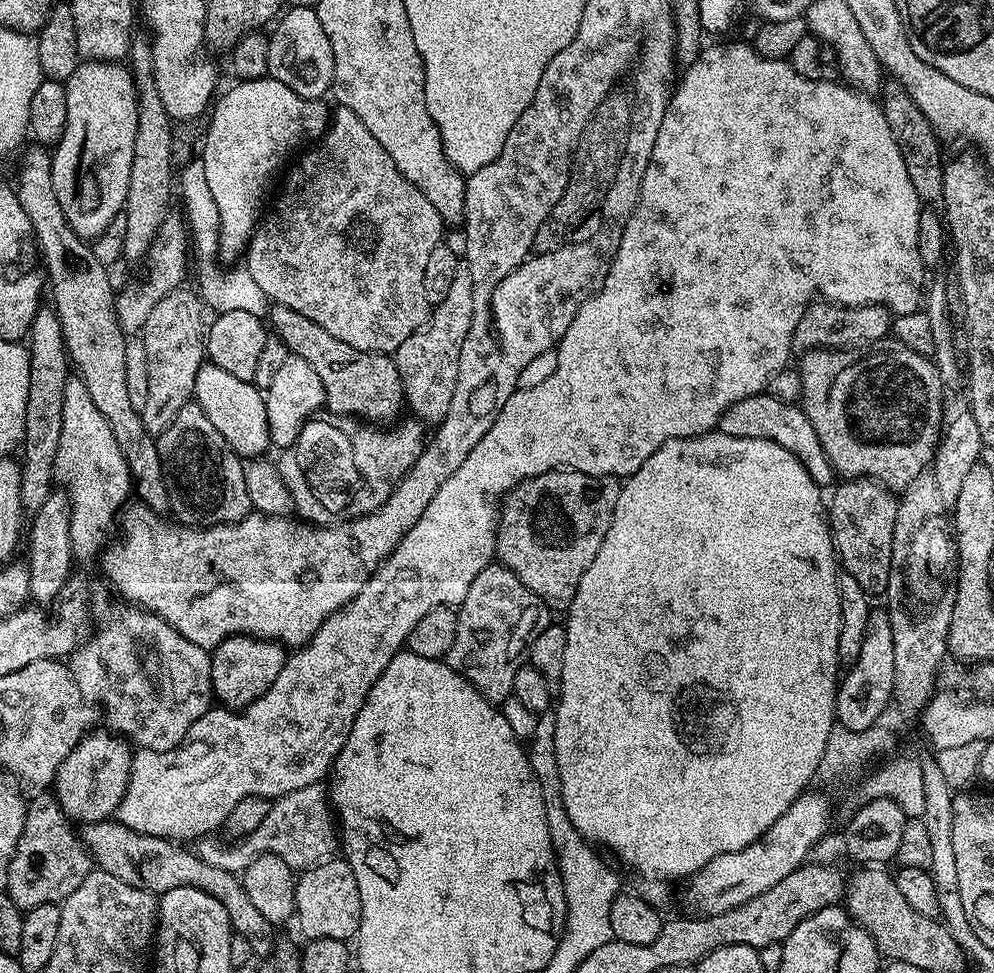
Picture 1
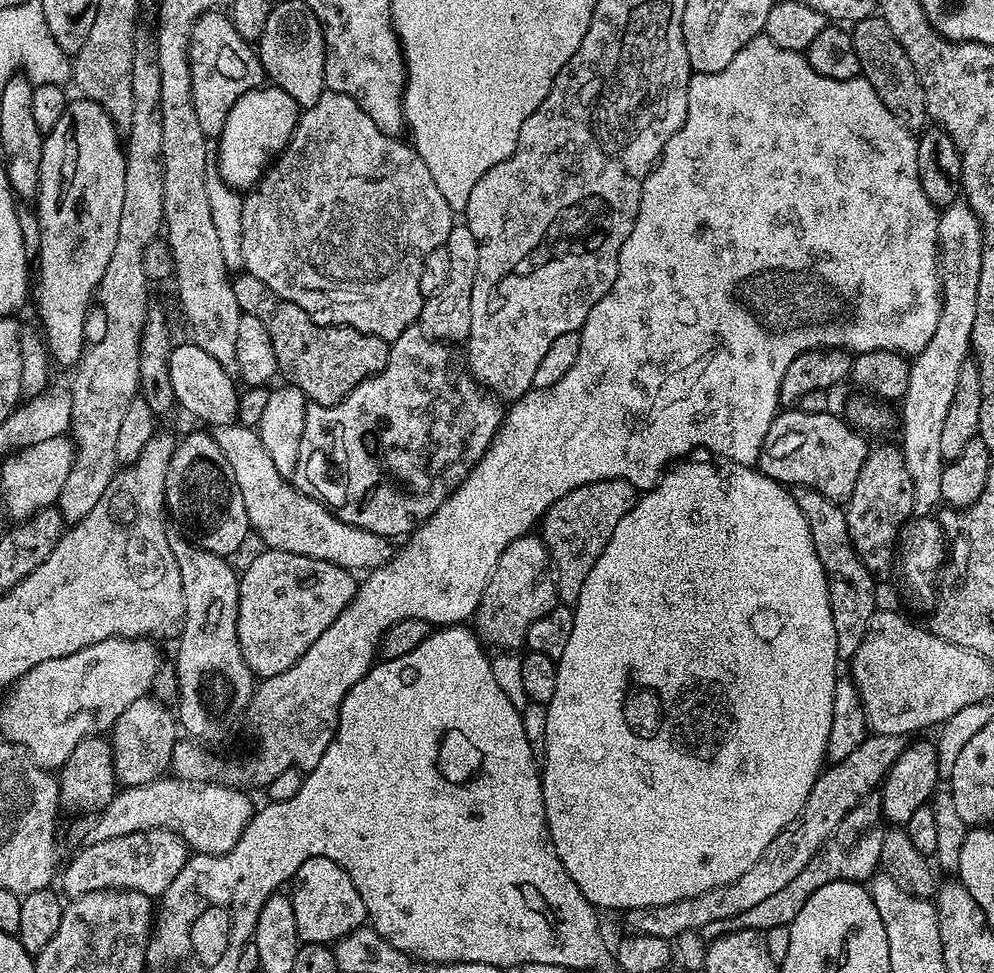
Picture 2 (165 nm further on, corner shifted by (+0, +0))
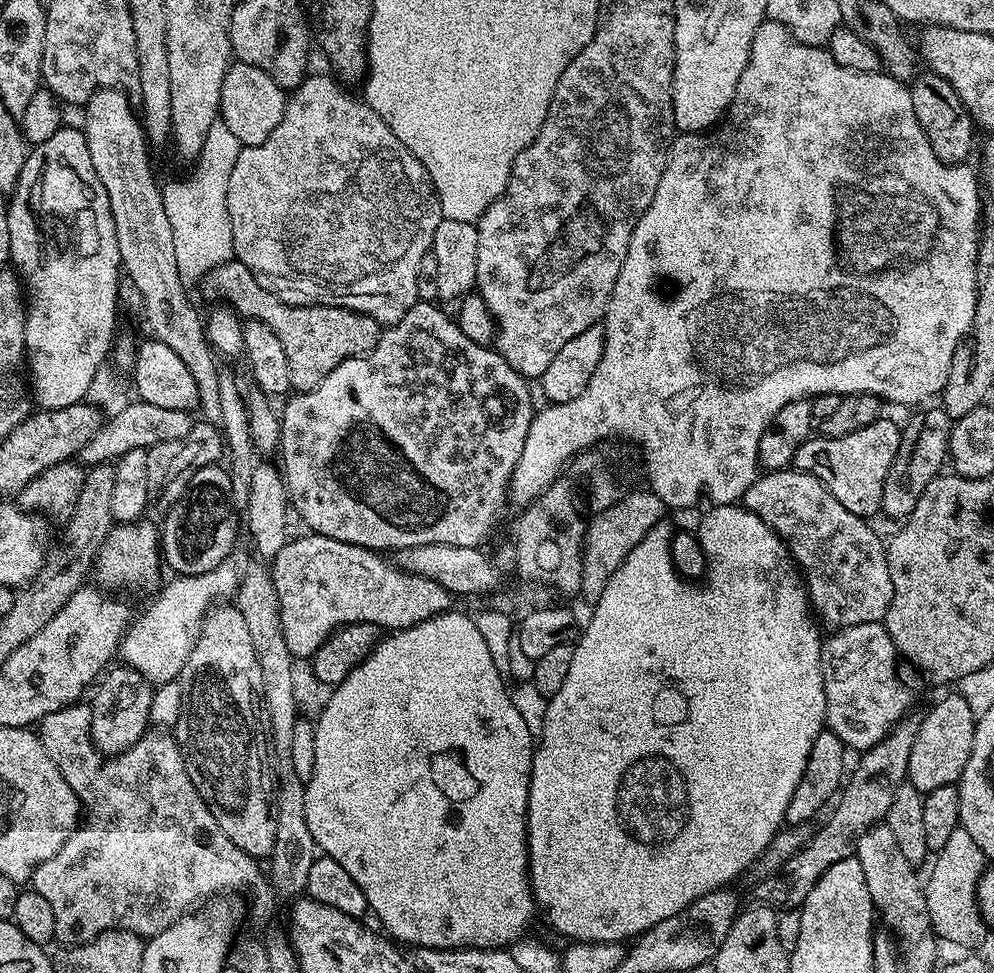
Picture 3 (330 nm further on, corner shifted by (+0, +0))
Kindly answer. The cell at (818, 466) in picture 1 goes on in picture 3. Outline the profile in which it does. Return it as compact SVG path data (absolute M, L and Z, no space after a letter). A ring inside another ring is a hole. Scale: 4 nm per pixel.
M881 418L870 422L862 430L854 430L854 434L845 436L825 436L813 434L802 446L798 446L794 468L797 472L805 472L818 478L850 510L850 514L872 518L880 512L882 490L886 486L886 478L890 474L890 466L896 461L900 449L902 428L892 420Z

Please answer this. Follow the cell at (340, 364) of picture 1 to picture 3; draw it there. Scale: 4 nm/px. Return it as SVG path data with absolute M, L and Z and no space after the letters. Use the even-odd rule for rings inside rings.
M235 258L227 260L217 268L211 268L202 277L203 284L206 295L217 296L220 299L217 301L230 306L237 316L244 320L266 322L266 326L270 326L270 330L278 334L286 350L286 359L290 365L290 382L296 392L309 392L311 388L318 386L318 382L322 382L322 378L326 378L326 374L330 374L334 366L346 362L346 358L354 358L374 350L382 331L382 325L377 320L361 312L352 312L349 308L331 308L325 304L286 304L274 294L270 294L266 286L258 286L258 278L254 278L248 267Z

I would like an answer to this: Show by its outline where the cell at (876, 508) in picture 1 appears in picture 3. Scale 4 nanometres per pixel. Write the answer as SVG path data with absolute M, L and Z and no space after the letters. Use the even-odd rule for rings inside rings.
M925 407L907 425L903 425L900 434L900 449L896 461L890 466L890 474L886 478L886 486L882 490L880 512L888 515L895 522L903 522L918 506L918 498L922 498L922 490L931 480L941 475L943 466L948 460L948 439L952 433L953 421L944 413L943 407Z

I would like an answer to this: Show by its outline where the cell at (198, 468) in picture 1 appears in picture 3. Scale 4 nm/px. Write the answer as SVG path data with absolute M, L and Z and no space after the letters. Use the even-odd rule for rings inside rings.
M216 464L198 469L186 480L188 493L164 516L164 528L159 533L162 560L173 568L176 576L197 576L214 570L218 565L233 555L232 547L236 544L236 531L241 531L242 516L231 498L231 478L223 467Z

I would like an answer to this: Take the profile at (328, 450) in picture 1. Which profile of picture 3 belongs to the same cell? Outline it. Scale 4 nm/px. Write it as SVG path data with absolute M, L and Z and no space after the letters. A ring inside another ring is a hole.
M418 302L414 306L410 306L410 310L406 310L406 314L402 314L402 318L398 318L398 322L387 325L381 331L378 342L374 346L374 350L370 350L361 356L354 358L346 358L346 362L342 362L338 366L334 366L334 370L330 370L330 374L326 374L326 378L322 378L322 382L318 382L318 386L311 388L309 392L296 392L289 395L283 401L284 412L279 413L280 417L280 442L278 445L278 453L280 452L279 463L282 465L282 475L284 478L284 486L288 489L288 498L291 507L309 524L311 531L318 536L326 538L334 538L338 542L350 542L357 544L363 548L371 548L373 550L385 550L384 548L394 548L401 550L403 548L412 548L418 546L426 546L430 543L448 543L450 546L474 547L480 548L487 538L488 531L496 524L496 519L500 516L500 511L504 508L504 500L509 499L508 483L512 481L514 474L514 466L518 466L518 458L522 456L522 446L526 446L526 434L530 430L530 422L534 415L534 407L532 408L532 396L528 393L529 381L525 377L516 373L506 362L506 358L502 358L495 347L485 346L474 342L470 338L466 338L466 334L462 334L459 324L451 315L447 316L440 308L435 308L437 305L432 302Z

